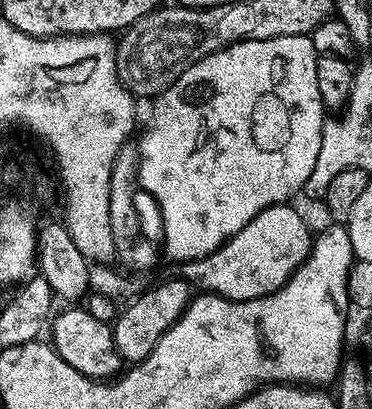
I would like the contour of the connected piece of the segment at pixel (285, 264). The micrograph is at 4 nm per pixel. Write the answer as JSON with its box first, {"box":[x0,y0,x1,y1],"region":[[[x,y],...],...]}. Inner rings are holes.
{"box":[182,204,313,301],"region":[[[277,204],[261,211],[241,230],[224,244],[216,248],[211,254],[202,259],[186,261],[183,265],[182,277],[198,291],[225,297],[233,301],[257,300],[259,297],[273,293],[289,280],[299,265],[309,256],[312,248],[313,236],[302,216],[289,204]]]}

